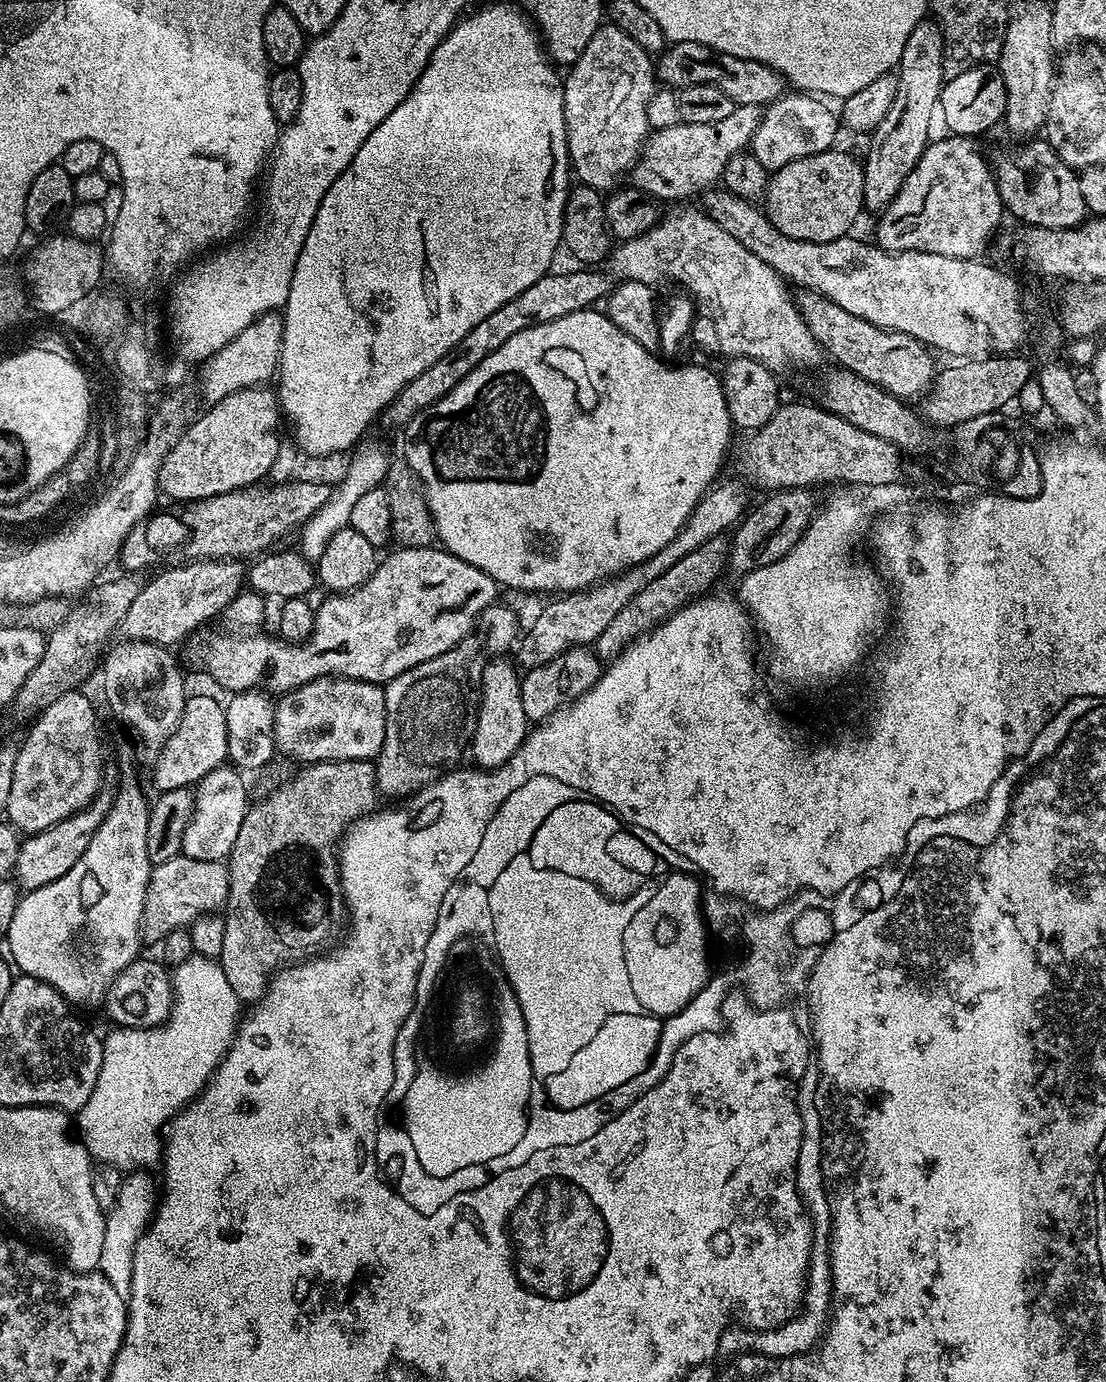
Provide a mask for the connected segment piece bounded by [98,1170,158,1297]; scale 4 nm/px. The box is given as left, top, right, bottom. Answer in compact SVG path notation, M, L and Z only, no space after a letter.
M140 1170L127 1173L122 1186L118 1190L118 1199L114 1206L107 1209L105 1220L106 1233L102 1238L102 1253L99 1259L99 1272L110 1278L110 1286L118 1290L118 1294L127 1297L132 1291L133 1254L140 1241L141 1234L145 1232L155 1216L158 1203L158 1184L146 1172Z

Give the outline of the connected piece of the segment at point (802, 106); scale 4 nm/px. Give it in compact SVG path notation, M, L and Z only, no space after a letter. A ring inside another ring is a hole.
M799 90L785 91L774 103L763 109L758 130L754 130L750 155L758 158L769 173L778 171L782 166L798 158L813 156L819 152L829 151L836 140L838 116L827 108L823 99Z

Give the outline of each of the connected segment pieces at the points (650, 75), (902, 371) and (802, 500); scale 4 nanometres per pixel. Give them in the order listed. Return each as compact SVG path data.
M608 22L599 28L594 38L590 38L586 50L582 50L582 58L571 64L567 72L562 83L571 171L579 183L590 186L602 194L611 193L621 183L619 180L623 176L625 179L631 173L650 135L648 107L650 98L656 95L658 87L653 57L646 50L642 50L642 46L638 46L638 42L630 38L630 34Z
M800 290L794 299L806 326L810 326L810 334L814 334L827 355L829 352L836 359L839 367L858 374L858 378L866 378L866 382L905 402L912 402L915 396L923 397L931 388L938 371L937 365L932 365L933 353L910 334L893 332L854 318L854 314L846 314L846 310L816 292Z
M807 488L776 490L765 496L768 497L741 519L731 535L728 568L736 571L737 574L770 566L786 554L790 554L798 538L802 538L802 534L808 529L808 524L815 516L818 507L818 500L812 497L815 495Z

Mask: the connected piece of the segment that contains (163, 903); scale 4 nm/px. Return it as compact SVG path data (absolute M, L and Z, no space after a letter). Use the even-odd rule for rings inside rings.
M183 854L170 858L155 865L148 873L148 889L142 902L143 939L159 942L170 930L188 928L200 916L215 913L227 903L227 863L195 860Z

